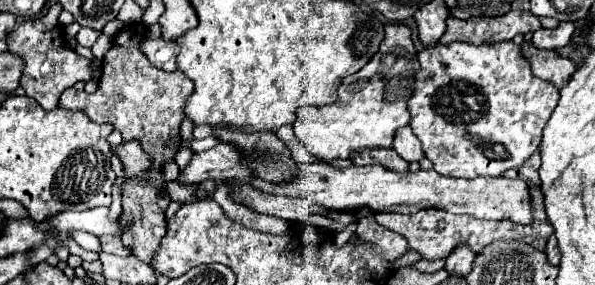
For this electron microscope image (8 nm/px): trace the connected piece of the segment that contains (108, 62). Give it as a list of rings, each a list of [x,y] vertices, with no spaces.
[[[142,24],[124,26],[116,34],[112,48],[102,60],[102,78],[98,90],[94,94],[86,94],[70,88],[62,92],[60,106],[70,110],[82,110],[92,122],[114,124],[114,128],[122,132],[122,138],[126,142],[140,140],[142,150],[148,152],[154,160],[154,166],[148,174],[156,174],[162,170],[166,160],[174,160],[174,154],[180,146],[180,122],[184,118],[182,106],[190,96],[194,84],[180,70],[164,72],[152,66],[138,48],[144,38],[146,28]]]

